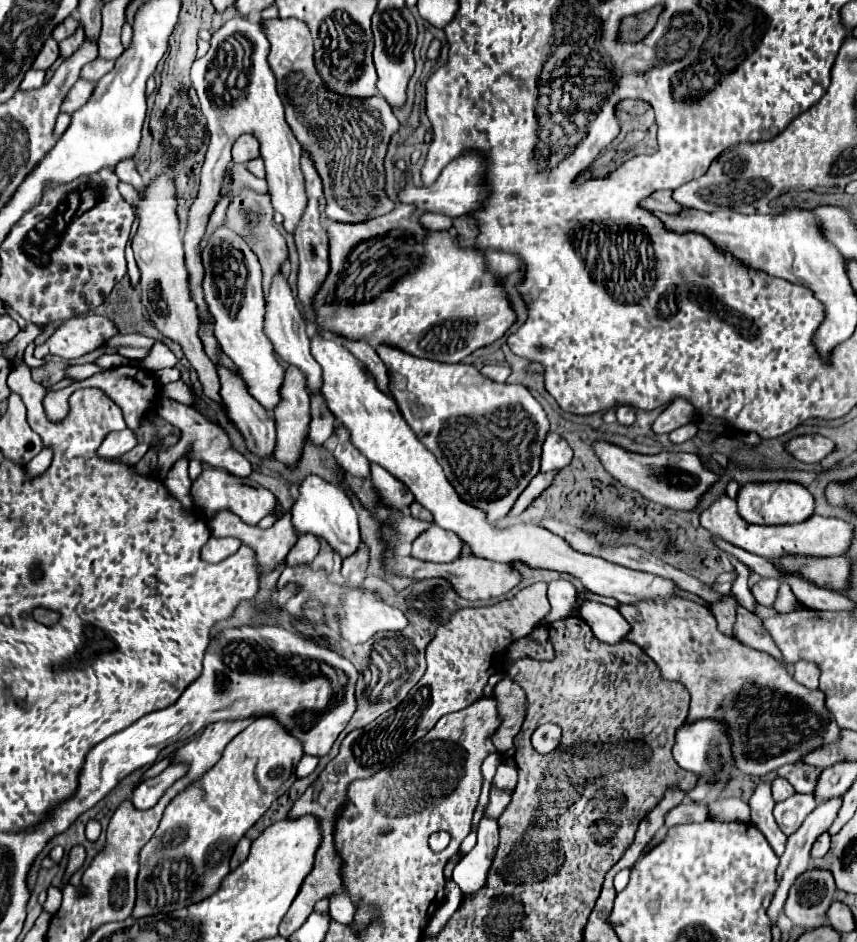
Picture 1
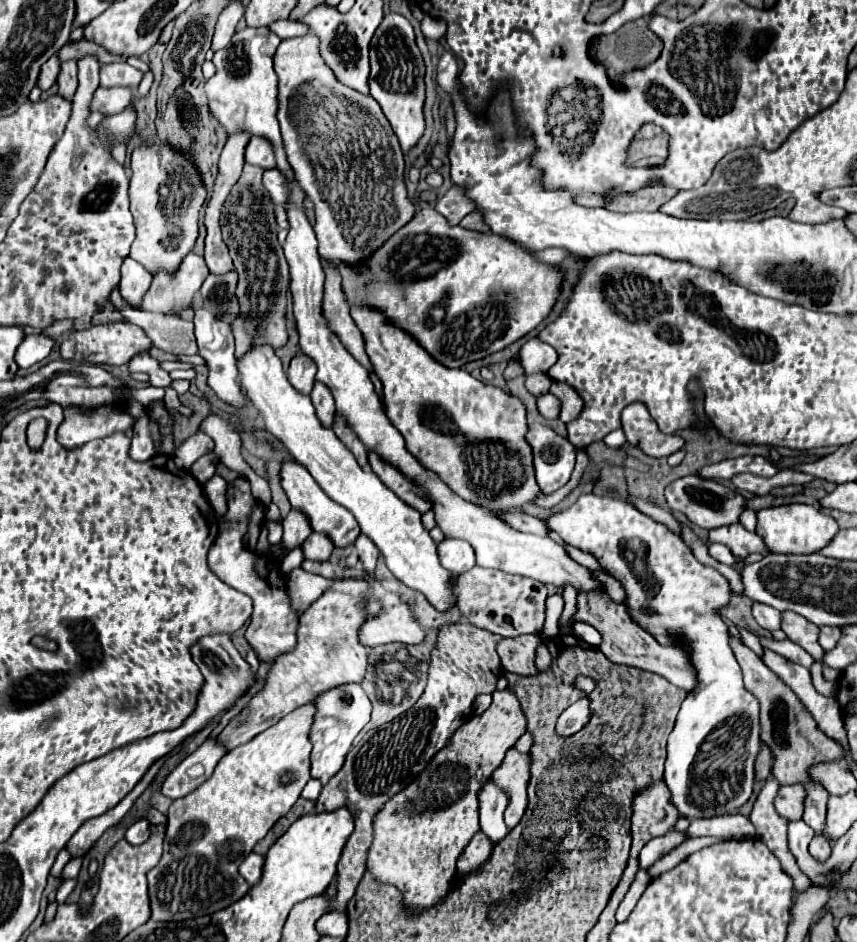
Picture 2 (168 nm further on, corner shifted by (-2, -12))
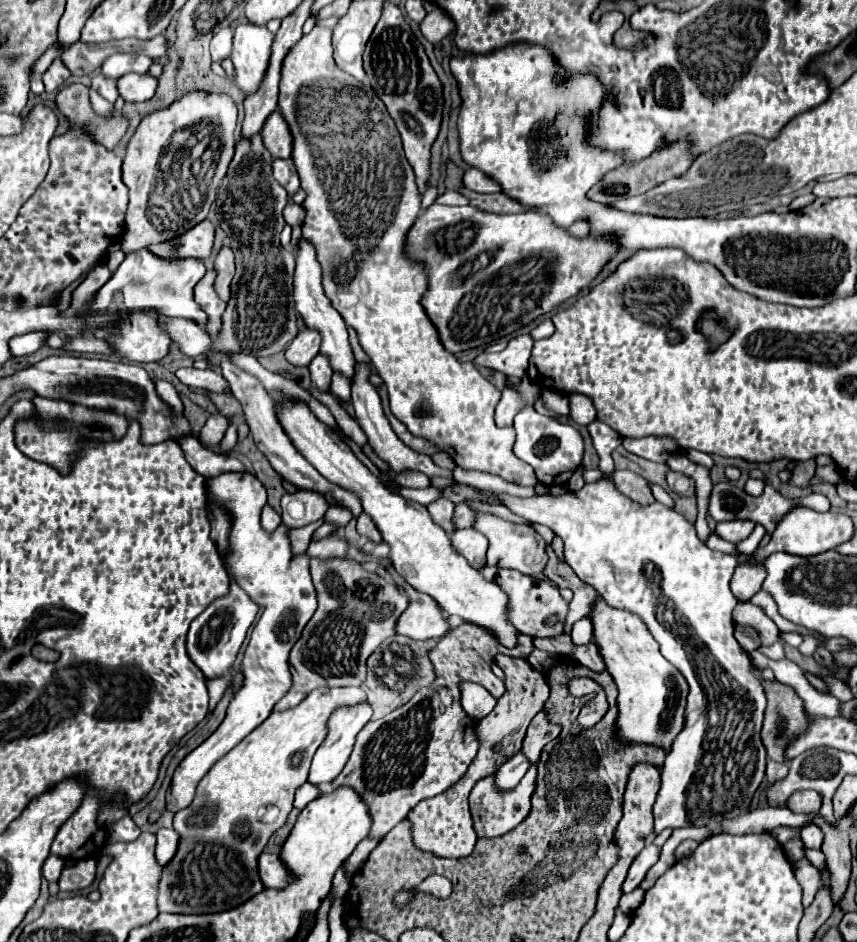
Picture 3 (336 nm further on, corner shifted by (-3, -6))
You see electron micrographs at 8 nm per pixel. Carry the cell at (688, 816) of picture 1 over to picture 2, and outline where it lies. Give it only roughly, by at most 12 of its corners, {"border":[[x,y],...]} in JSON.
{"border":[[683,832],[667,834],[647,842],[639,854],[639,870],[685,840]]}

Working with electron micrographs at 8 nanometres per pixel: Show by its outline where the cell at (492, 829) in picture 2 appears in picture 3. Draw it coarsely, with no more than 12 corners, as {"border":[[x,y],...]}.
{"border":[[518,752],[498,772],[498,790],[516,788],[530,760]]}

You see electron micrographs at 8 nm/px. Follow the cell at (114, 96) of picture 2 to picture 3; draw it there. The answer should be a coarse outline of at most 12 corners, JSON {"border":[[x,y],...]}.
{"border":[[126,74],[116,80],[124,102],[154,96],[158,80],[150,74]]}

